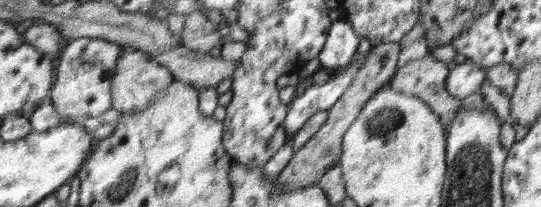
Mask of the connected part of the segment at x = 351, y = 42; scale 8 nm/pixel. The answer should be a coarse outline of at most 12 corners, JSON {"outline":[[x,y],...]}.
{"outline":[[345,18],[334,21],[317,58],[337,72],[358,56],[361,39]]}

